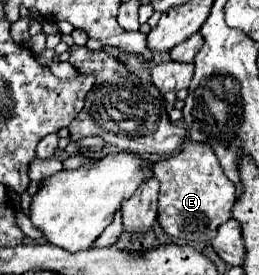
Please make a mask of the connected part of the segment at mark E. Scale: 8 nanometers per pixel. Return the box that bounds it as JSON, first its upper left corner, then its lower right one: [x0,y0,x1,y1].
[154,141,236,245]

